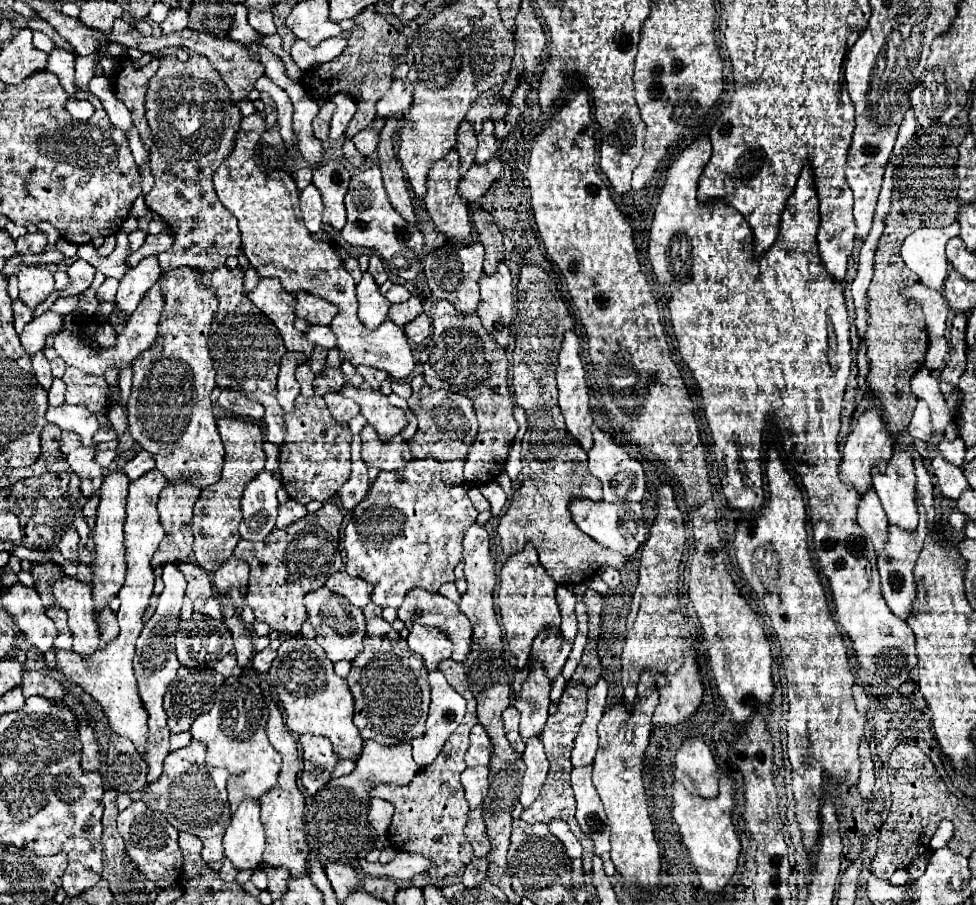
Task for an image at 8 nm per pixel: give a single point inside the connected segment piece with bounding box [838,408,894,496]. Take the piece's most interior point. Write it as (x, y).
(869, 445)

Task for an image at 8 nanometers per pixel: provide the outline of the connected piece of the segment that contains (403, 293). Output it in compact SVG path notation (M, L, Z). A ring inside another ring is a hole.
M394 284L390 290L388 290L388 294L386 294L386 298L390 300L390 302L406 302L408 298L410 298L410 292L402 286L402 284Z

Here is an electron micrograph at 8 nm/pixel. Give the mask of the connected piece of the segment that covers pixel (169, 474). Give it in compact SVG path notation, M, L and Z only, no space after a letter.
M188 266L176 268L168 272L164 278L164 314L160 318L158 338L152 342L152 348L144 350L138 360L132 362L134 382L130 394L130 434L144 450L148 450L156 458L156 468L168 478L168 484L176 484L176 480L188 480L188 484L196 484L196 488L208 488L220 480L222 462L224 462L224 446L220 434L216 430L216 418L212 412L210 394L216 386L214 368L208 354L208 332L212 314L218 308L216 294L200 284L200 272L190 270Z

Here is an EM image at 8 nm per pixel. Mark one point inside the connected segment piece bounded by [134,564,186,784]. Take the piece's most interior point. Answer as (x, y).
(155, 663)

